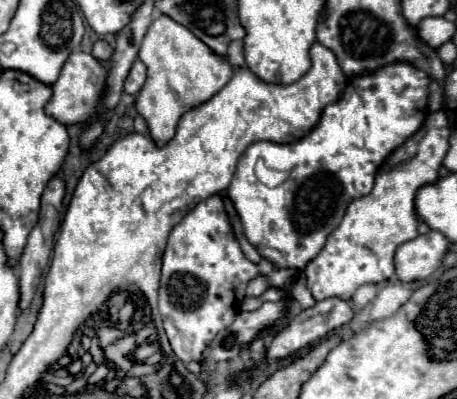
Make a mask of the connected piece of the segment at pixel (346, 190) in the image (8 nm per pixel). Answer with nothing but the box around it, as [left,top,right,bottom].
[228,63,430,269]

